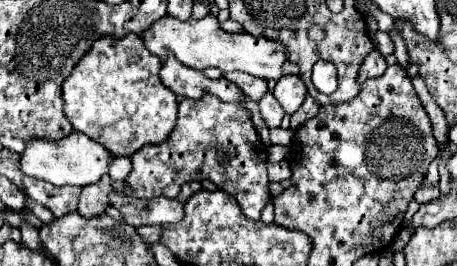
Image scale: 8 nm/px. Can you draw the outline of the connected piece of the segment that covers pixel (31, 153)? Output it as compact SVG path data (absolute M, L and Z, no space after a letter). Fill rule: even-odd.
M71 132L67 138L55 142L53 140L27 142L25 152L21 154L21 172L51 182L53 186L89 186L109 172L111 160L113 156L99 142L79 132Z

